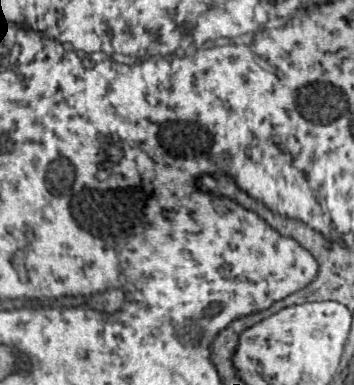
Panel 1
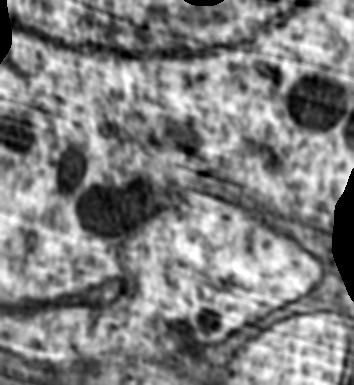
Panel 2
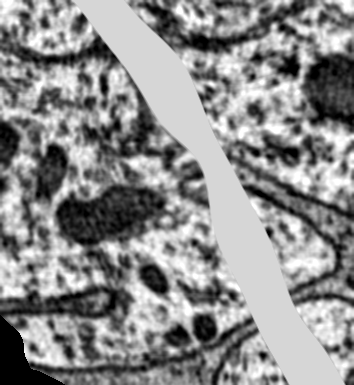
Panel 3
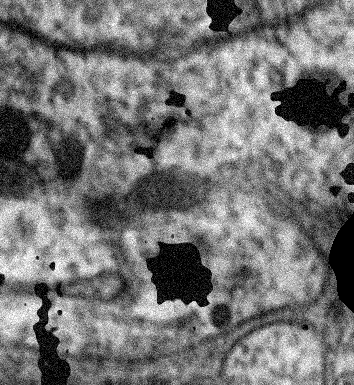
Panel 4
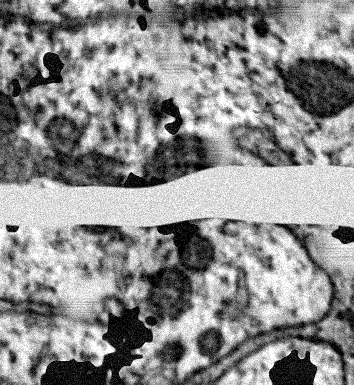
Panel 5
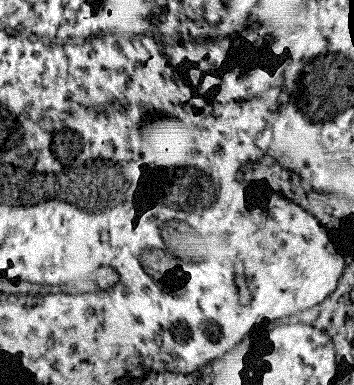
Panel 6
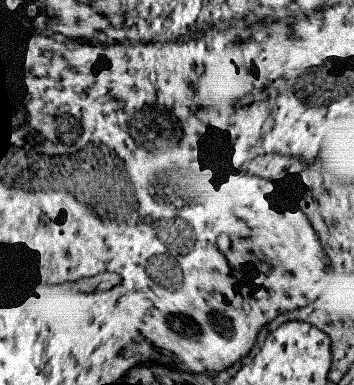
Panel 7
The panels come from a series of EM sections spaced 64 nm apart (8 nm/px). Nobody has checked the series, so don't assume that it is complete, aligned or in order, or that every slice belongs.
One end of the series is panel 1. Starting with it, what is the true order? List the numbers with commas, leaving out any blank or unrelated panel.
1, 2, 3, 4, 5, 6, 7

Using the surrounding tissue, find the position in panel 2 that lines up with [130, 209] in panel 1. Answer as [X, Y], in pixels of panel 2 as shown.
[131, 207]

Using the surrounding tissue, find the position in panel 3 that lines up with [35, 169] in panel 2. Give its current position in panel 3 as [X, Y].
[13, 179]

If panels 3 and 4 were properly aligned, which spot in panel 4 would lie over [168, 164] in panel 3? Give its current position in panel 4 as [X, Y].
[195, 156]

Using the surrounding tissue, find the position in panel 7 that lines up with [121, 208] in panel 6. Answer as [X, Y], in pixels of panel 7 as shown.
[128, 217]

